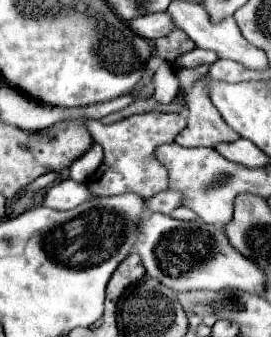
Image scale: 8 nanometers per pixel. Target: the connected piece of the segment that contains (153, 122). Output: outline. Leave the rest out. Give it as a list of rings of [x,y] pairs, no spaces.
[[[143,113],[119,119],[115,123],[103,125],[97,119],[87,121],[87,129],[105,151],[105,159],[99,169],[89,177],[89,189],[99,197],[111,197],[121,193],[137,193],[145,199],[167,189],[167,169],[155,159],[155,147],[163,143],[173,143],[175,137],[185,127],[187,119],[179,113]]]

